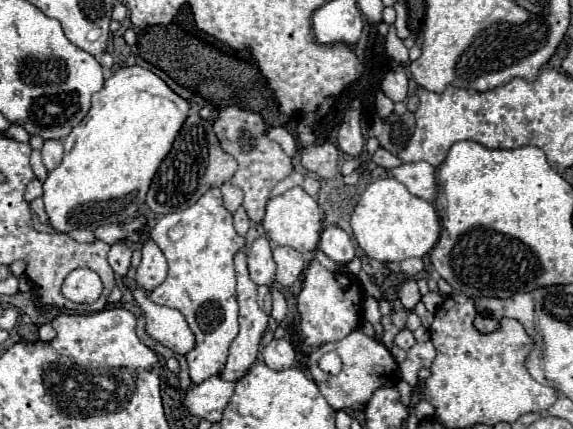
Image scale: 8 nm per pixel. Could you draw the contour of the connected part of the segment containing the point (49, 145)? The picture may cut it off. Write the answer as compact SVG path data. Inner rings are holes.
M46 140L42 146L42 162L46 166L46 170L54 170L54 166L58 166L58 162L62 162L64 156L64 142L62 140Z

